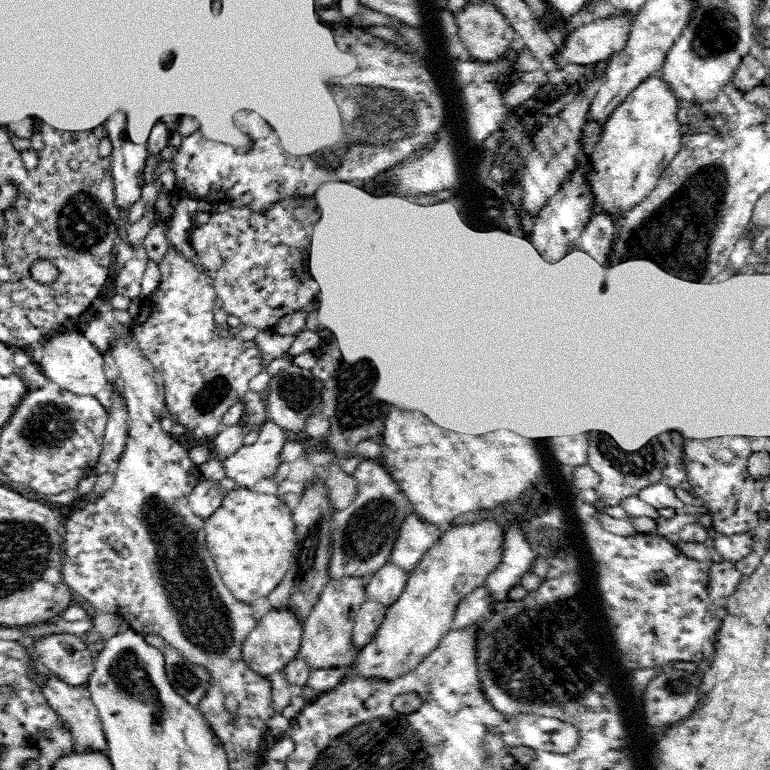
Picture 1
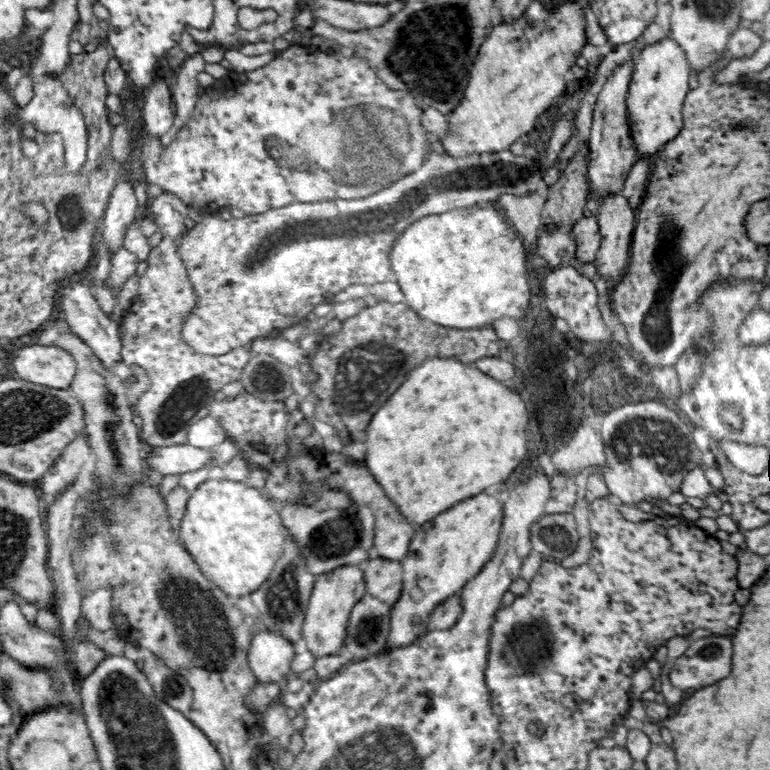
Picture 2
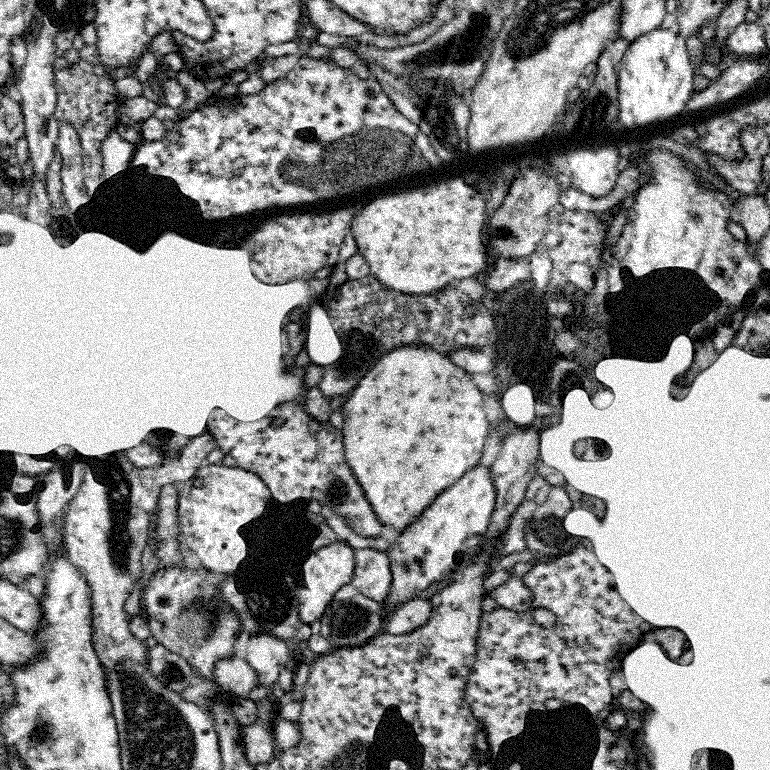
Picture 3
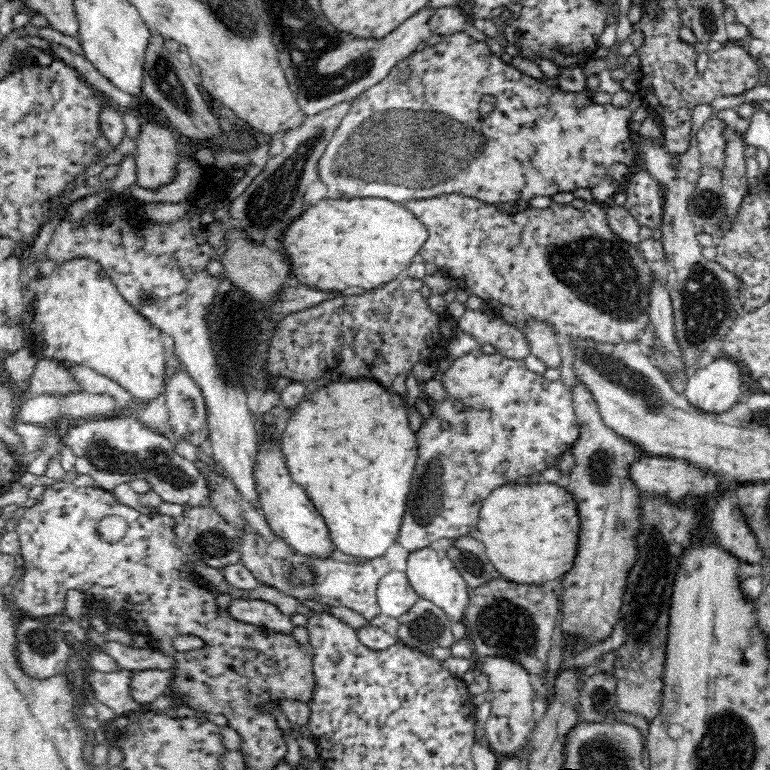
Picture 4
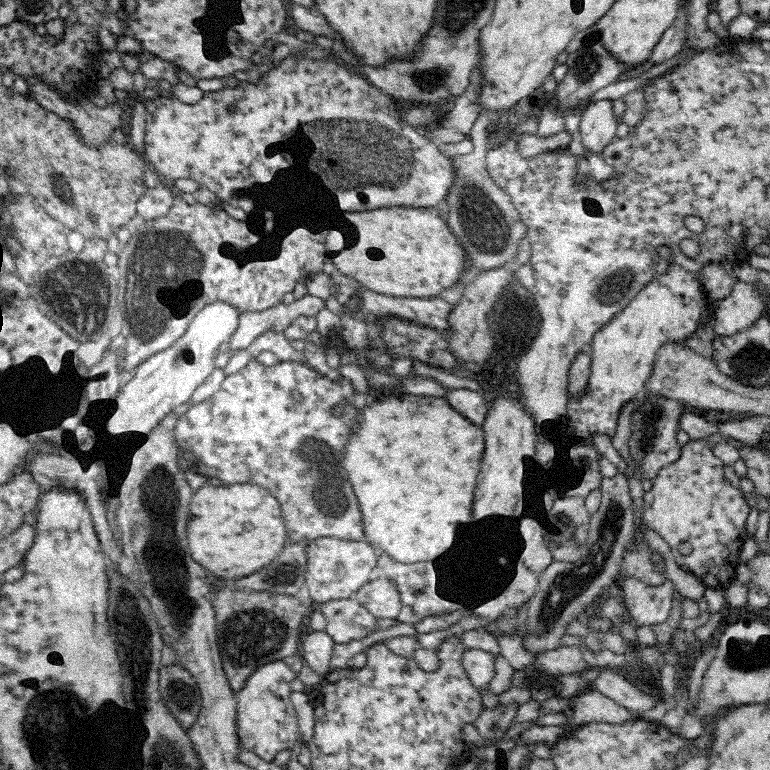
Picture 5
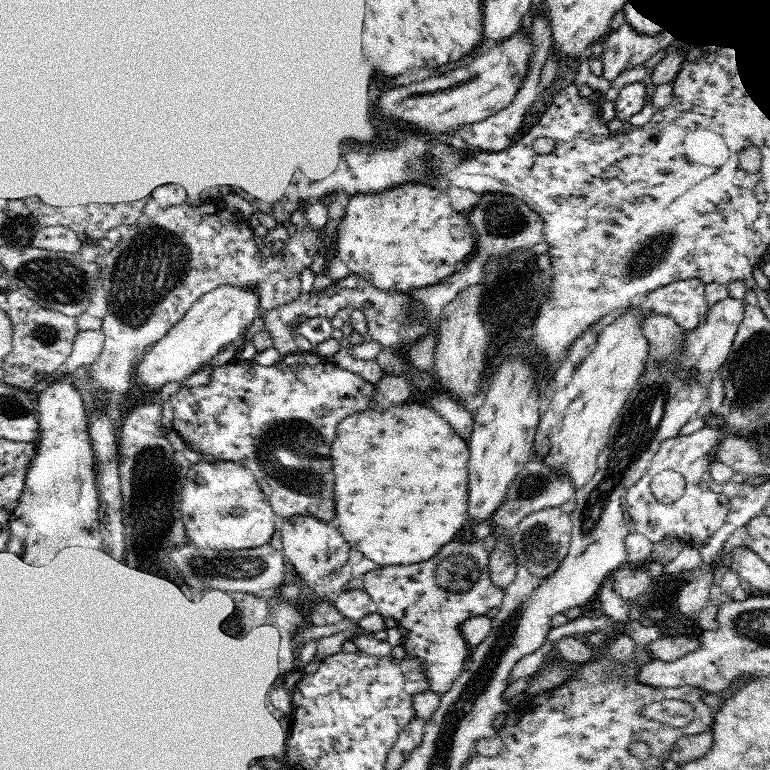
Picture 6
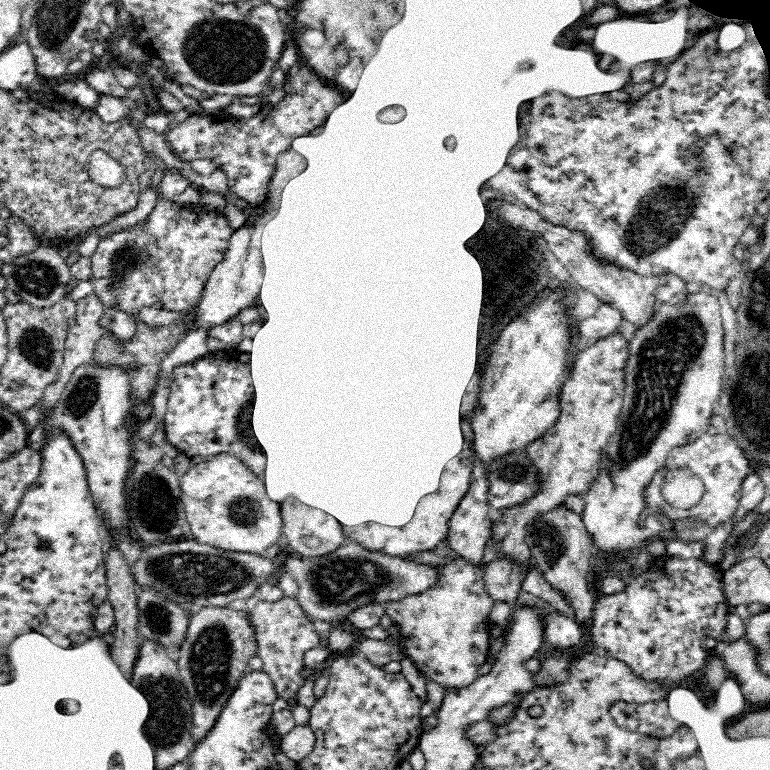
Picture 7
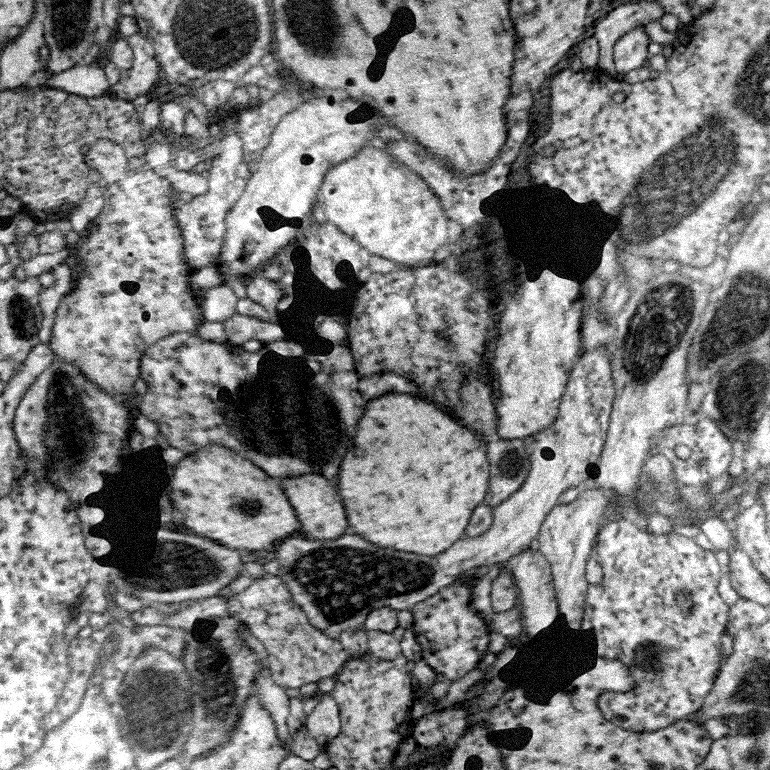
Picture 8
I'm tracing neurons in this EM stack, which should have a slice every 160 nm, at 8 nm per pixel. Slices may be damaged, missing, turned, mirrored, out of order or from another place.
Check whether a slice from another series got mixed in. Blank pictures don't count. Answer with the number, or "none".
none

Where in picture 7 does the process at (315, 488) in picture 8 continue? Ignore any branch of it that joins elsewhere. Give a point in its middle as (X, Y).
(311, 528)

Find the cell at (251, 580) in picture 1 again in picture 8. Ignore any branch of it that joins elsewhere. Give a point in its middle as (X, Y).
(231, 502)

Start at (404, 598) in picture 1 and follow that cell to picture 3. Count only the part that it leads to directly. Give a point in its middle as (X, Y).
(453, 528)

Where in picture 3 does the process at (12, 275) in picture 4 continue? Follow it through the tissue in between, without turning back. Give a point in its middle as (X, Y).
(755, 215)

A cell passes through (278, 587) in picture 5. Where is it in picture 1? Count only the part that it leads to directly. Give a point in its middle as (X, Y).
(365, 534)

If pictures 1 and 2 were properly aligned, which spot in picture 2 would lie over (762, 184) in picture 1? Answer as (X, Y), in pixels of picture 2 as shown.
(768, 168)

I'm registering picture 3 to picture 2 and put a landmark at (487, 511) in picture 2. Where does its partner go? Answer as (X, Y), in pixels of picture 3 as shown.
(469, 513)

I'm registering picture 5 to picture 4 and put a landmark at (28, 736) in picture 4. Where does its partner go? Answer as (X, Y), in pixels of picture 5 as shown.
(746, 763)

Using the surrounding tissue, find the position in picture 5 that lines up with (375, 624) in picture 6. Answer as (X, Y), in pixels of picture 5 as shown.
(399, 630)

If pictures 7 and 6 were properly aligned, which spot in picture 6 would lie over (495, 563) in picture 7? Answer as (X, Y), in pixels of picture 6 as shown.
(487, 573)

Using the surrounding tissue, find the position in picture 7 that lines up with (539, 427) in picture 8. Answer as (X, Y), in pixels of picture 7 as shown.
(533, 432)

